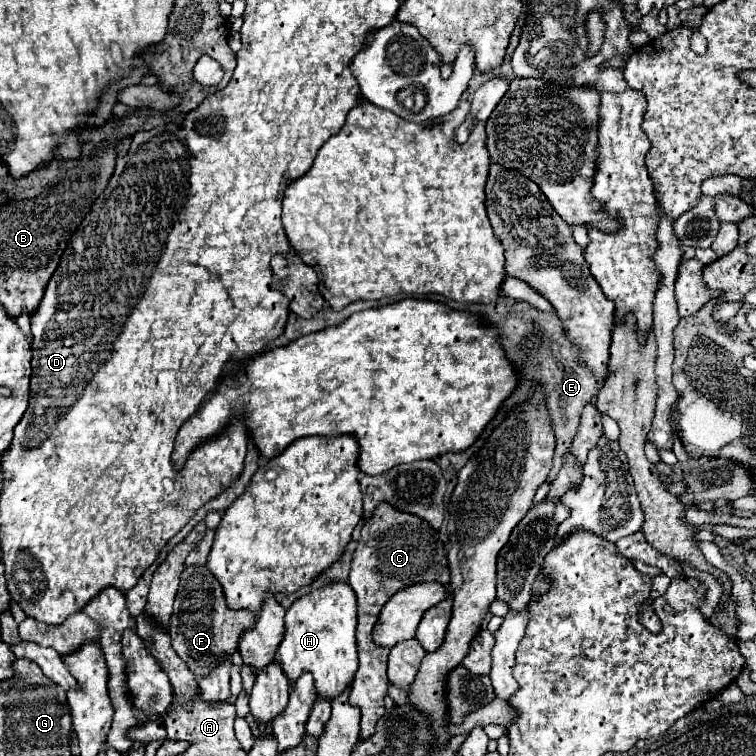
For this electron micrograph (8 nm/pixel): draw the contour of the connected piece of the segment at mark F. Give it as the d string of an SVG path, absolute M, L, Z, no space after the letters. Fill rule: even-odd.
M208 566L184 568L168 632L176 654L190 666L198 680L222 660L222 654L232 654L238 648L238 634L242 634L250 622L254 622L254 612L246 608L232 610L226 606L224 590Z

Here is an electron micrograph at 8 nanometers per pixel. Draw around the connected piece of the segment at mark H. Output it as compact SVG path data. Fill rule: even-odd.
M332 582L298 598L286 610L286 632L278 646L282 670L294 682L302 672L312 672L318 694L336 698L354 678L358 668L356 656L356 594L348 582Z

